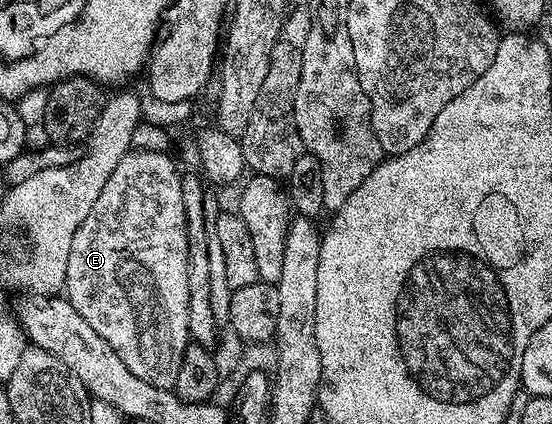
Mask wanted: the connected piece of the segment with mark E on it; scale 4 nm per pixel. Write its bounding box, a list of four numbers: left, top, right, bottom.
[65,149,192,389]

